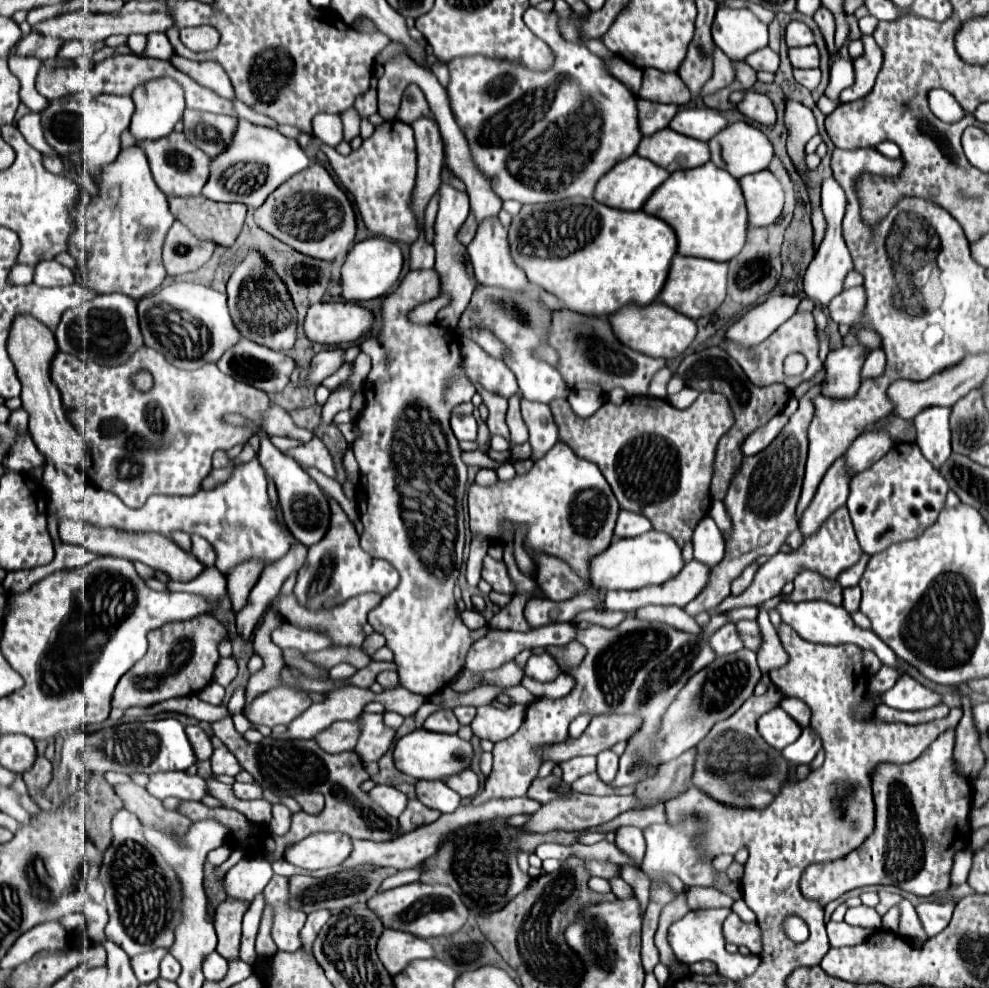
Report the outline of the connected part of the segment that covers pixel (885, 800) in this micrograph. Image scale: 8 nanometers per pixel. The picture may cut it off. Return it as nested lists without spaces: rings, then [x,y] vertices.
[[[955,730],[943,732],[917,760],[909,764],[879,764],[873,774],[875,796],[875,830],[873,834],[847,856],[807,866],[801,874],[801,894],[809,900],[817,900],[827,906],[845,892],[873,884],[893,884],[915,896],[943,894],[949,888],[949,874],[953,856],[967,846],[969,840],[969,810],[971,810],[971,786],[953,768]]]

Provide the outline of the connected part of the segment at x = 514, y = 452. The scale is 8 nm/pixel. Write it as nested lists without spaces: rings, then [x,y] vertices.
[[[529,442],[525,444],[519,444],[519,446],[511,446],[511,458],[507,462],[517,462],[517,460],[527,460],[531,456],[531,446]]]

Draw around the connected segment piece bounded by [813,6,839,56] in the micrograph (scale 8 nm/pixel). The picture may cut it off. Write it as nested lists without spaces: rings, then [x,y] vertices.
[[[819,8],[819,12],[813,16],[813,20],[817,22],[823,38],[825,38],[825,44],[827,44],[827,50],[829,50],[829,56],[835,56],[839,52],[839,48],[835,46],[833,42],[833,32],[835,32],[835,22],[833,22],[833,16],[827,12],[827,8]]]

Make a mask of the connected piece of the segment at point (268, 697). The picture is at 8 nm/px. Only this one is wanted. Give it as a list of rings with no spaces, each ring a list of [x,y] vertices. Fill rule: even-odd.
[[[277,688],[257,696],[249,706],[247,714],[253,724],[265,724],[273,728],[277,724],[287,726],[309,706],[311,706],[311,698],[305,692],[295,692],[291,688]]]

